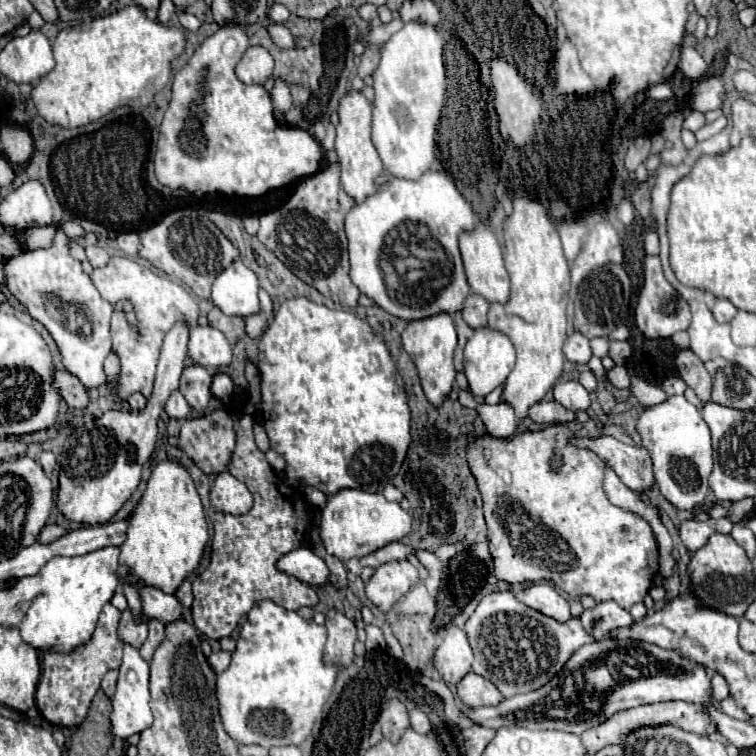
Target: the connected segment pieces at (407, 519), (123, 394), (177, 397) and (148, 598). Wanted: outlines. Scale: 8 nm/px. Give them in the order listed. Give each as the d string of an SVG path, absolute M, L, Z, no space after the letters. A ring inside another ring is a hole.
M344 488L328 498L318 528L328 554L338 556L342 562L348 562L350 558L368 556L370 552L408 536L412 532L412 516L398 502L386 500L380 492L372 494L364 490Z
M112 256L112 260L104 268L96 268L90 274L90 278L92 278L94 286L98 288L98 292L110 304L114 304L122 298L128 298L134 304L138 326L140 326L138 332L130 330L130 324L126 322L124 312L114 310L112 320L110 320L112 350L118 354L118 358L122 362L122 372L120 372L120 378L118 378L118 390L114 394L122 400L126 400L132 392L140 392L148 398L150 392L152 392L158 354L160 354L160 346L162 346L162 340L164 340L166 332L178 320L186 320L186 324L196 326L198 304L182 284L178 284L178 282L166 278L166 276L154 274L150 268L140 266L138 262L134 262L128 256Z
M174 392L168 398L164 409L170 418L188 418L191 413L190 406L180 392Z
M142 588L142 604L146 618L156 618L162 624L170 624L182 618L182 604L172 594L164 594L158 588Z

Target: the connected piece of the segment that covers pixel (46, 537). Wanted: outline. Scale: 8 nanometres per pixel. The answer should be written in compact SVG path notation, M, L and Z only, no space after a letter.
M48 524L48 526L44 526L44 528L42 528L38 542L40 542L40 544L50 544L50 542L58 540L58 538L60 538L62 534L66 534L66 532L68 532L68 530L66 530L66 528L62 528L62 526Z

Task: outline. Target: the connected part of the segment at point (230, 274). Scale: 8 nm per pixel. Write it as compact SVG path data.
M240 260L230 264L212 284L212 302L226 316L252 316L260 312L258 278Z

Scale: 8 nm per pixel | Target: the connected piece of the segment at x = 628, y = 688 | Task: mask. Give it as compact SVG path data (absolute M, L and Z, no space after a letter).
M638 642L636 646L640 646L646 652L650 652L658 660L658 664L662 664L662 668L656 672L656 676L648 676L648 678L646 676L640 676L638 680L620 682L618 686L612 686L606 692L606 700L604 700L604 702L608 702L608 706L602 706L602 714L594 716L592 720L586 720L586 722L576 722L576 720L536 720L536 714L530 714L530 716L534 716L534 720L530 720L526 726L532 728L532 730L542 728L542 730L564 730L564 732L572 732L572 734L582 734L584 730L598 726L600 722L604 722L606 718L610 718L618 710L636 708L636 706L644 706L644 704L654 704L654 702L664 702L664 700L684 700L684 702L692 702L692 704L706 704L708 700L712 700L712 702L716 702L722 708L722 712L726 712L732 718L738 718L738 720L748 720L750 718L750 716L746 716L746 712L742 712L734 704L732 696L728 696L724 700L714 700L712 698L712 694L710 694L710 678L708 678L706 670L700 664L692 662L690 658L680 656L674 650L662 650L662 648L654 646L654 644Z

